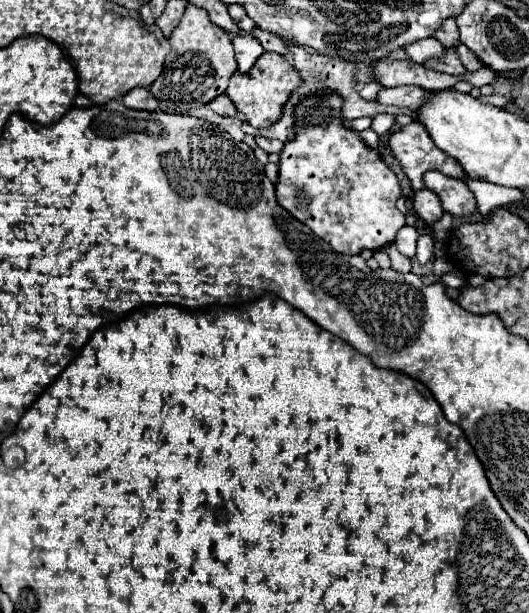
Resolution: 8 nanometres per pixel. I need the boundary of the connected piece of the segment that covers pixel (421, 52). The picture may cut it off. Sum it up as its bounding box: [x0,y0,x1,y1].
[404,37,445,64]

